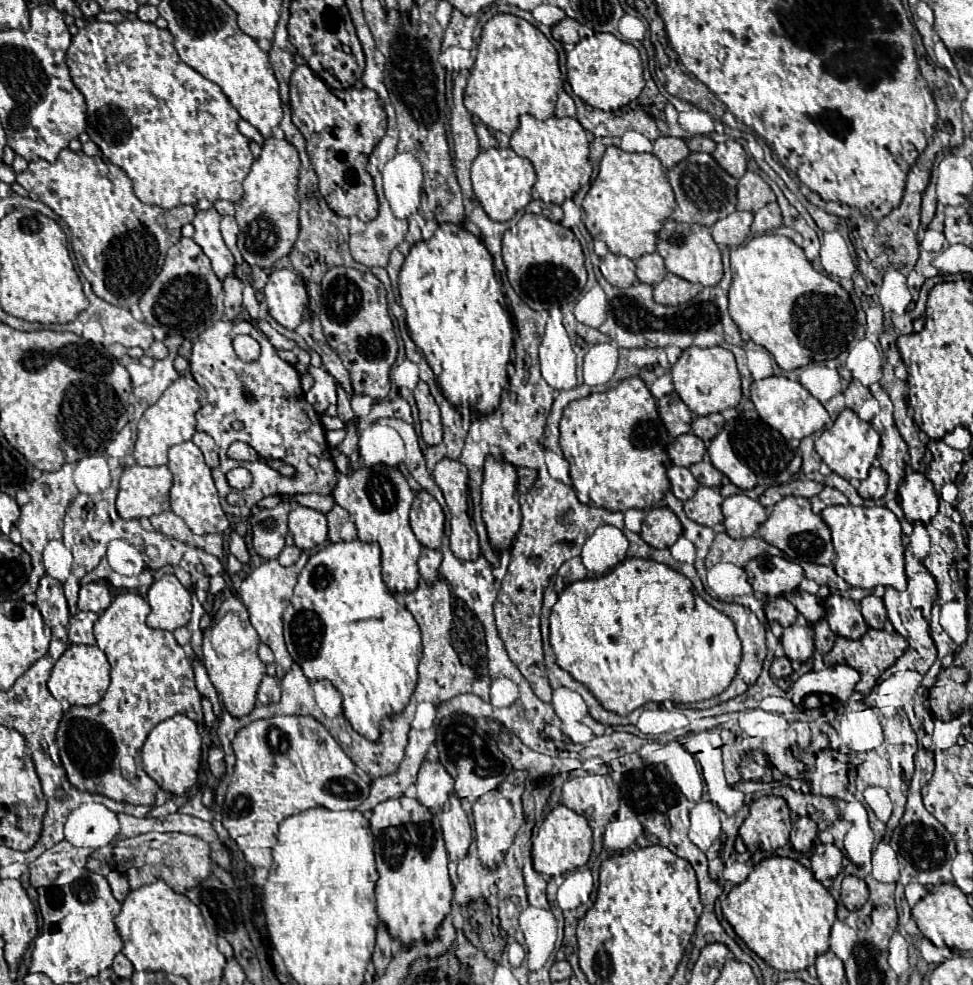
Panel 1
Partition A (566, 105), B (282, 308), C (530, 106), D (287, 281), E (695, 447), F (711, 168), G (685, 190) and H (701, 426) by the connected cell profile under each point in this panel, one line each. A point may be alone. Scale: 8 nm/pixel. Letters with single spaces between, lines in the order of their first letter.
A
B D
C
E
F G
H

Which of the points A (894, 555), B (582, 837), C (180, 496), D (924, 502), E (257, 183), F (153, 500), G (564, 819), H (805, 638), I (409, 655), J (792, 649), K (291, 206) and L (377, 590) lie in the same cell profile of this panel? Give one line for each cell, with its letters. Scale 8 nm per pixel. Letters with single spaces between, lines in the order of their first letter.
A
B G
C
D
E K
F
H J
I L

